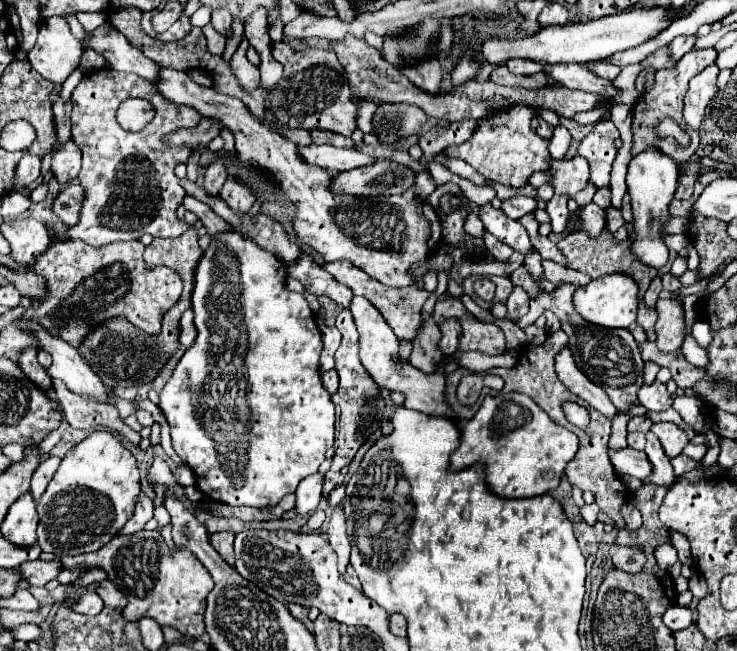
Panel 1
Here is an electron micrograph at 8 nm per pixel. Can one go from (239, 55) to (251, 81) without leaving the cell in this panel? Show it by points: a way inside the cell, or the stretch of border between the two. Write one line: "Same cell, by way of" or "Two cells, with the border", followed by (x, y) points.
Same cell, by way of (244, 68)

